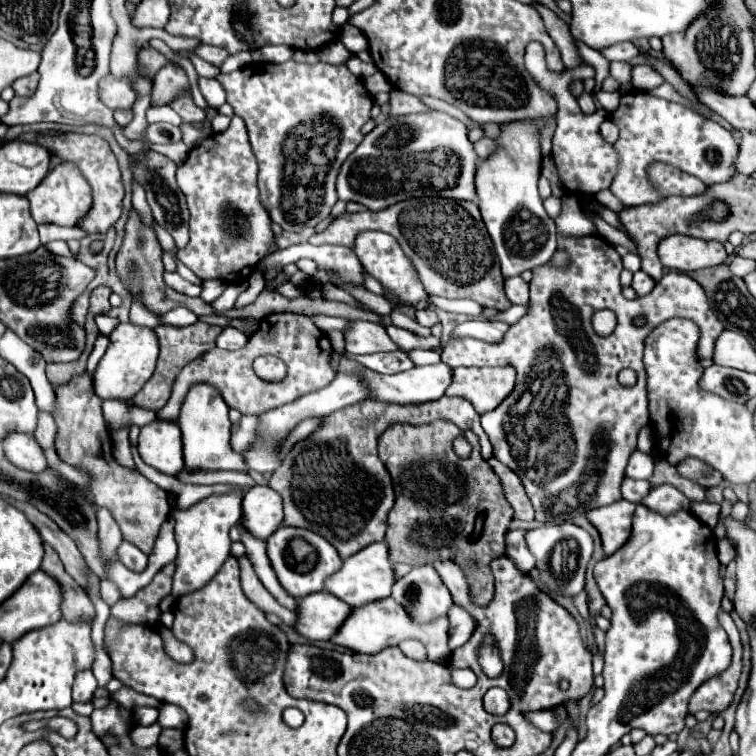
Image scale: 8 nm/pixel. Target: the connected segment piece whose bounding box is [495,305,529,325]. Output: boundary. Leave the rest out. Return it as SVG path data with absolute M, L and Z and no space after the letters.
M513 305L509 311L501 311L501 313L497 313L495 315L495 319L499 319L499 321L507 321L507 323L517 323L523 315L527 315L529 313L529 305Z

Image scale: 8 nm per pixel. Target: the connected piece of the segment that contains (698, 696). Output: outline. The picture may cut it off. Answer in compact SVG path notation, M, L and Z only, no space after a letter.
M719 611L717 619L729 635L729 641L731 641L731 647L733 647L733 667L729 667L729 671L725 671L725 675L717 675L717 679L711 679L709 683L705 683L705 687L699 687L697 693L693 693L693 699L689 701L689 711L691 713L697 713L697 711L709 711L713 715L723 713L731 705L737 683L739 683L741 665L743 665L741 663L743 649L741 649L739 631L737 631L729 613Z

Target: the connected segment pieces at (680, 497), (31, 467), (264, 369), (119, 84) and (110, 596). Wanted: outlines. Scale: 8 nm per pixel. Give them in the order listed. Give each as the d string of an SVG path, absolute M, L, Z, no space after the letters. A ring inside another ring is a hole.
M667 483L653 487L653 489L645 495L643 503L645 503L649 509L653 509L653 511L661 511L663 515L669 515L669 513L679 511L679 509L689 511L689 501L687 501L687 497L685 497L679 489L675 489L673 485L667 485Z
M9 435L9 439L3 439L3 451L7 459L21 469L39 473L47 467L45 453L33 435Z
M257 357L253 361L253 369L257 377L269 383L279 383L287 377L287 365L277 357Z
M109 73L105 79L99 81L99 99L111 111L133 109L133 103L137 99L137 91L131 87L131 81L127 77L119 79L113 73Z
M101 581L101 597L107 605L115 605L121 599L121 591L117 585L113 585L109 581Z

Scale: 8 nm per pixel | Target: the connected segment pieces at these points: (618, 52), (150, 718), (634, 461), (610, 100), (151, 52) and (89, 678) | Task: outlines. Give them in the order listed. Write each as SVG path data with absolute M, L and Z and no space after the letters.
M625 41L604 49L601 51L601 54L609 61L628 62L633 57L637 56L639 51L630 41Z
M137 707L135 709L135 723L137 725L153 725L157 721L155 707Z
M635 451L629 457L625 475L633 477L633 479L649 479L653 475L653 455L643 453L643 451Z
M599 91L597 95L595 95L597 99L599 99L599 103L603 105L603 109L605 111L609 111L609 113L613 113L615 109L617 109L617 105L619 105L619 97L621 97L621 93L607 93L607 91Z
M153 47L141 49L139 61L143 63L143 69L149 73L149 77L153 77L153 73L157 73L157 67L163 67L163 63L167 63L167 59Z
M89 669L79 671L73 683L73 701L83 701L83 703L91 701L95 689L97 689L97 679L93 677L93 673Z

